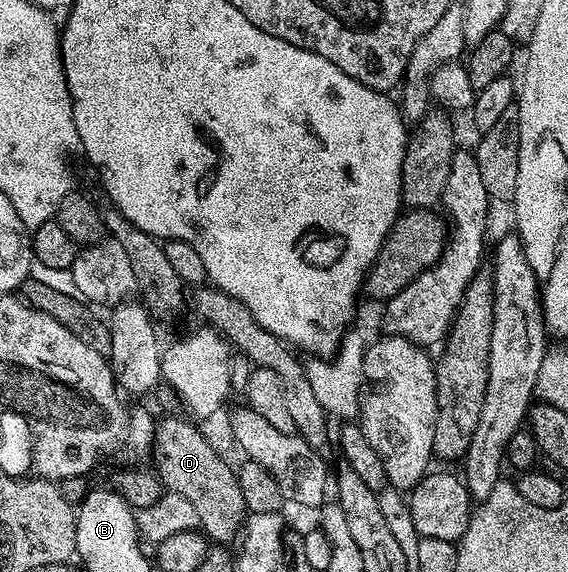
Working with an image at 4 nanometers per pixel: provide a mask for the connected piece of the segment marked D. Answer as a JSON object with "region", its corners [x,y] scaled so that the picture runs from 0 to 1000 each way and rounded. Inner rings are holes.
{"region":[[[289,726],[271,743],[264,794],[264,806],[275,811],[268,811],[271,825],[290,857],[322,865],[338,881],[352,909],[352,925],[368,948],[414,948],[433,909],[415,820],[401,815],[380,794],[379,781],[359,766],[356,752],[343,750],[335,738],[317,729],[303,727],[310,726]]]}

